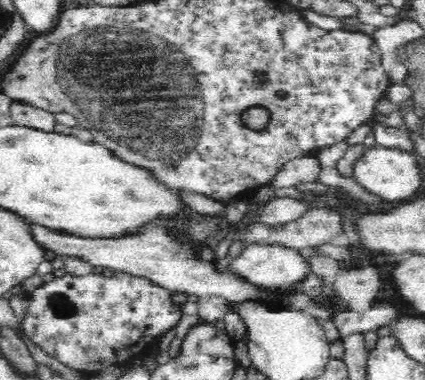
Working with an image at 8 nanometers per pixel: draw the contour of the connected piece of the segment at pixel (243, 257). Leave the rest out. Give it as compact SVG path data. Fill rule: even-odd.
M261 242L246 244L240 255L232 260L229 269L253 284L275 289L287 289L290 283L304 281L312 273L312 266L304 251L277 243Z

